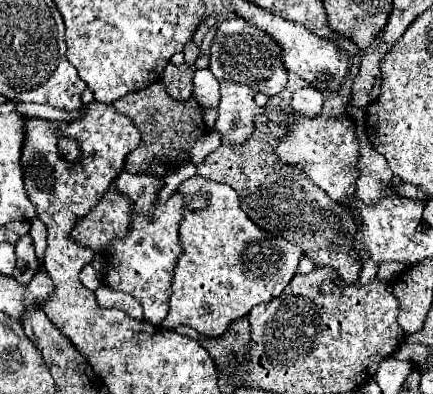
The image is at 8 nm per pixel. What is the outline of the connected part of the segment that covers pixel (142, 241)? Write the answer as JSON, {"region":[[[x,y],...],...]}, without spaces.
{"region":[[[123,171],[117,181],[115,187],[121,195],[129,197],[133,201],[133,213],[131,213],[131,229],[129,235],[123,239],[113,239],[109,243],[109,247],[101,253],[103,263],[105,263],[105,283],[107,287],[111,287],[113,291],[125,291],[131,293],[141,305],[143,305],[144,319],[153,325],[159,325],[163,321],[163,317],[169,311],[169,295],[171,295],[171,283],[173,283],[173,275],[175,275],[175,265],[179,261],[179,257],[183,255],[183,247],[179,243],[179,223],[183,221],[183,211],[201,211],[205,209],[205,205],[209,203],[209,197],[205,193],[193,193],[193,195],[185,195],[179,191],[173,191],[171,197],[163,203],[157,205],[157,193],[165,187],[165,181],[159,177],[147,177],[147,175],[133,175]]]}

